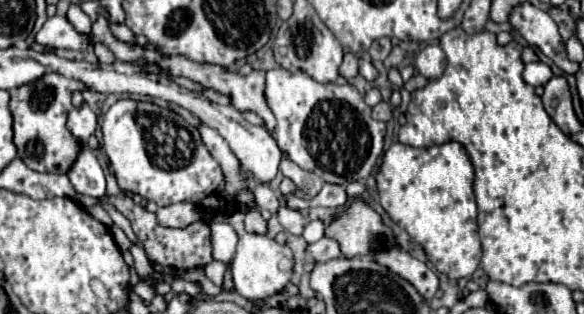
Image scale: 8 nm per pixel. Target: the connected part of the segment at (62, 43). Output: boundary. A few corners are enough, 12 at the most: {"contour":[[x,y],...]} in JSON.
{"contour":[[50,17],[36,43],[52,49],[84,49],[88,37],[66,17]]}

